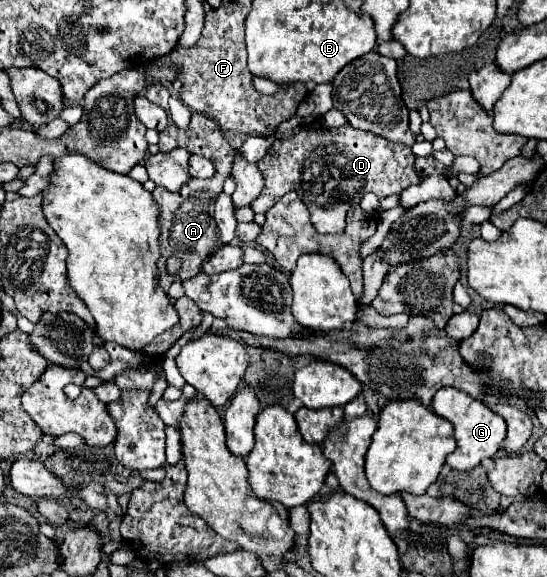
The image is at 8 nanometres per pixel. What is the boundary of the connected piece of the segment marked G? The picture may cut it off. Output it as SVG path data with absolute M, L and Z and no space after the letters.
M445 387L439 389L435 393L435 413L445 417L447 421L453 423L455 427L455 439L457 439L457 449L447 457L447 463L457 469L457 471L471 471L473 467L477 467L485 457L493 457L503 441L505 441L505 421L493 413L483 401L477 401L473 397L469 397L467 393L453 389L453 387Z

